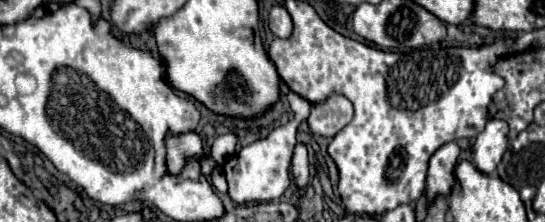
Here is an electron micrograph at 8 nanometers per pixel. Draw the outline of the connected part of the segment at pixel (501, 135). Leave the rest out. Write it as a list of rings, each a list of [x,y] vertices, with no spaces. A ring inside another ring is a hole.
[[[488,120],[486,128],[474,142],[474,164],[480,172],[492,174],[508,148],[508,124],[504,120]]]

